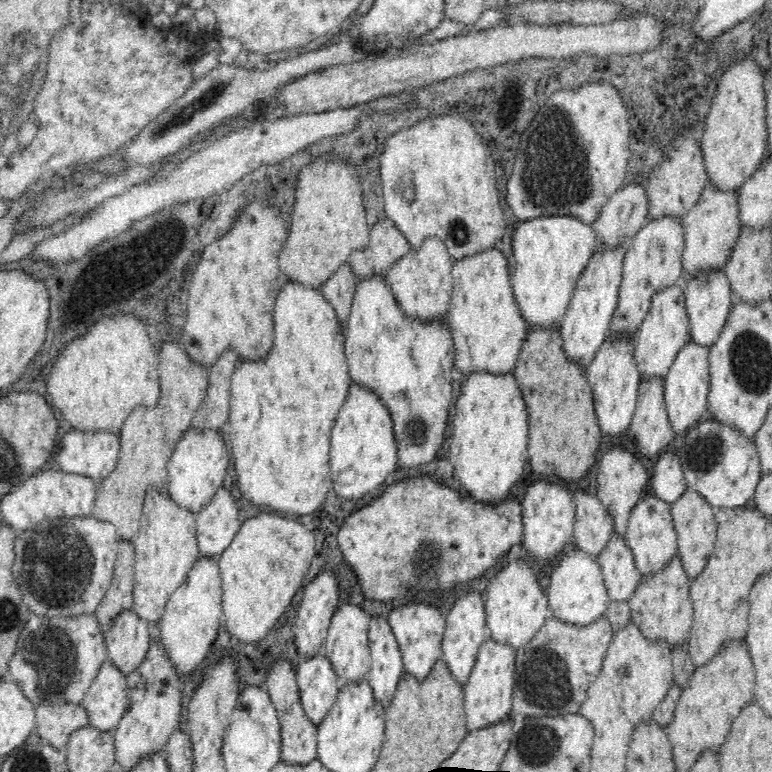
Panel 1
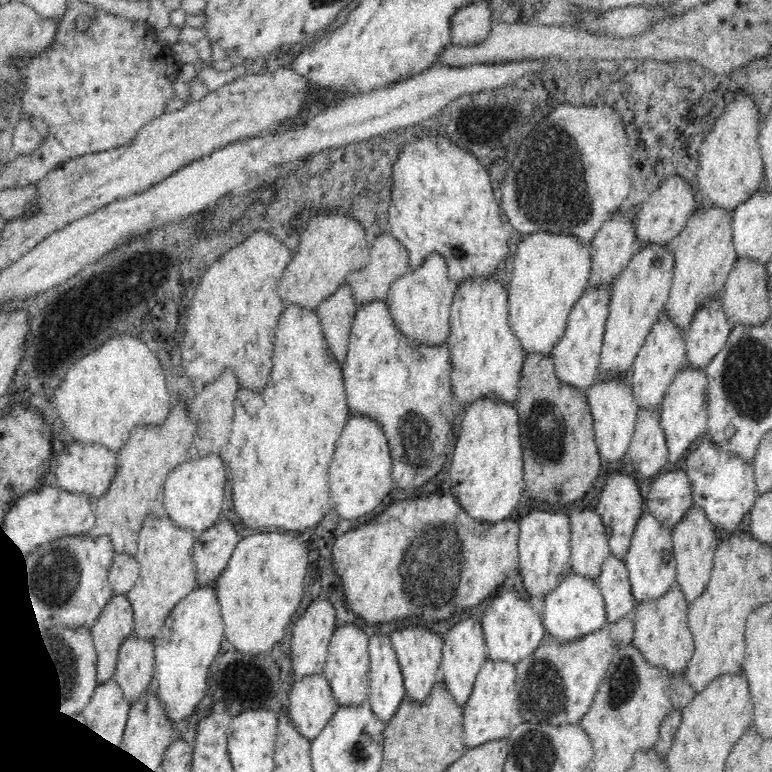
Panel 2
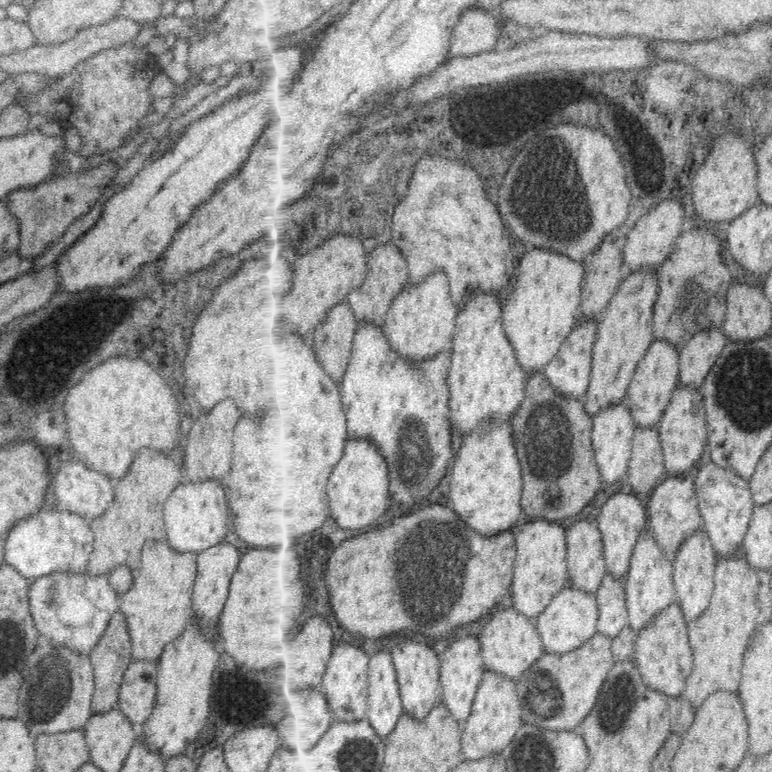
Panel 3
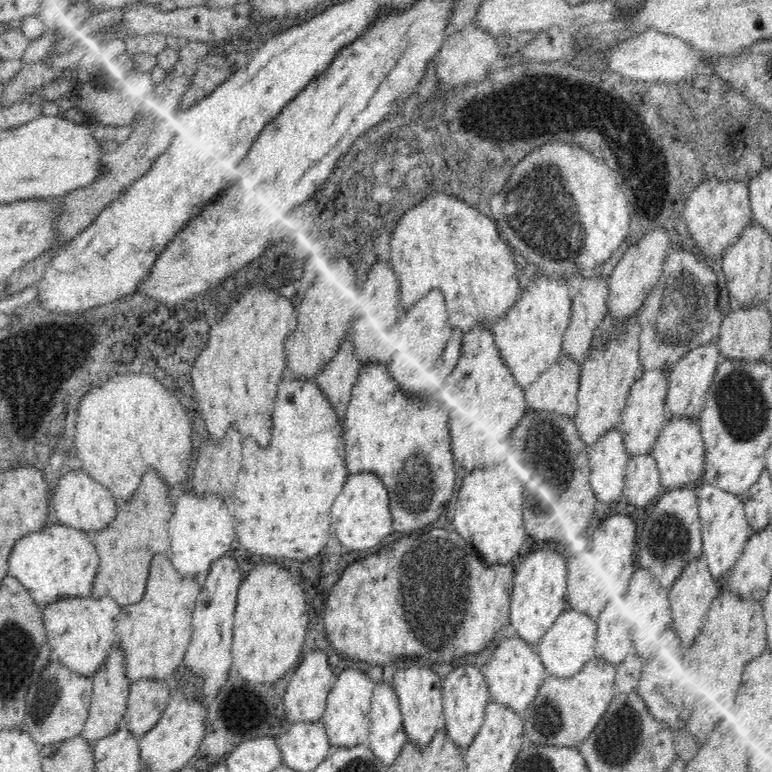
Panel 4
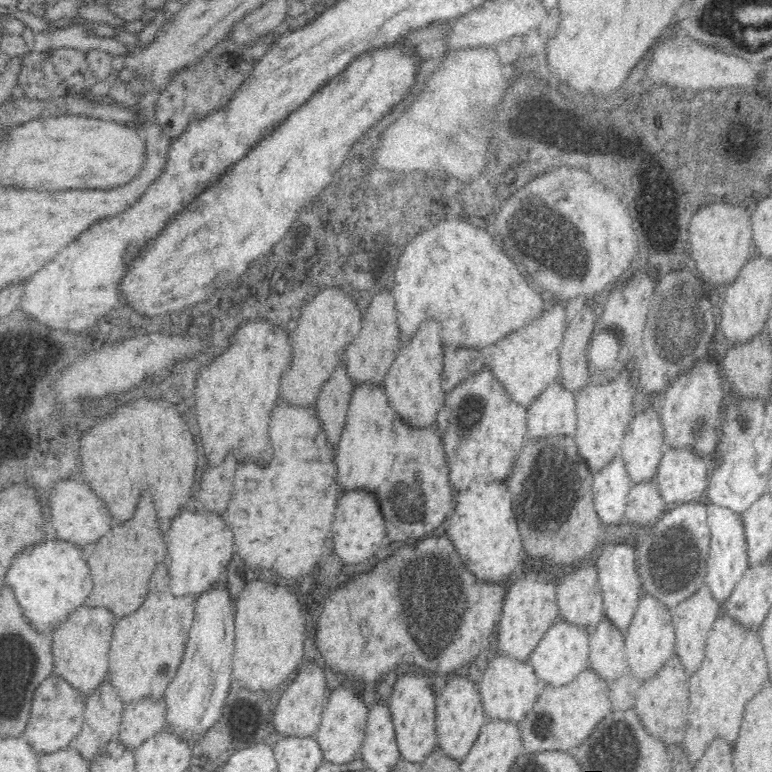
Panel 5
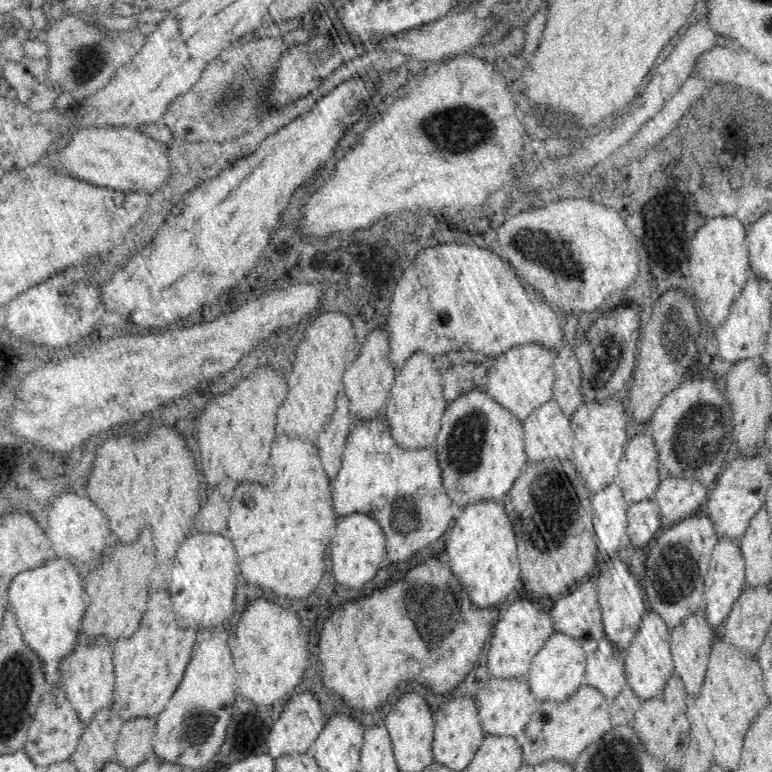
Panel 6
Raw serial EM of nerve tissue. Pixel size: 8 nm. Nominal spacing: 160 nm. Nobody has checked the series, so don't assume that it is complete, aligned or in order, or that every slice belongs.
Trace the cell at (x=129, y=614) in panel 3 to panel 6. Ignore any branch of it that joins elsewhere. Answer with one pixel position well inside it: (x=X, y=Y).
(x=147, y=677)

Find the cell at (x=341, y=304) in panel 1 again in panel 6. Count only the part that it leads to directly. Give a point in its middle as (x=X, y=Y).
(x=332, y=443)

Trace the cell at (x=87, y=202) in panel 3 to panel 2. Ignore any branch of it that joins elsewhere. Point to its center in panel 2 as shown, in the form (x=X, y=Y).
(x=12, y=203)

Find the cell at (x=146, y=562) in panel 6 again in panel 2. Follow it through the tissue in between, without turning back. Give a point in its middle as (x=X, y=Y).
(x=151, y=451)

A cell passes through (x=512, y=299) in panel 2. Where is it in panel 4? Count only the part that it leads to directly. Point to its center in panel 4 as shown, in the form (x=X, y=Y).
(x=530, y=338)

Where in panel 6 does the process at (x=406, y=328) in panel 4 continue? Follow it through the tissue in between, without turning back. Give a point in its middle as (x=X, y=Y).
(x=415, y=411)

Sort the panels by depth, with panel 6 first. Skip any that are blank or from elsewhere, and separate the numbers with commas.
6, 5, 4, 3, 2, 1

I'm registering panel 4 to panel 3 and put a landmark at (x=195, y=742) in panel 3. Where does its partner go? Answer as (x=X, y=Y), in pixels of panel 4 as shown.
(x=199, y=741)

